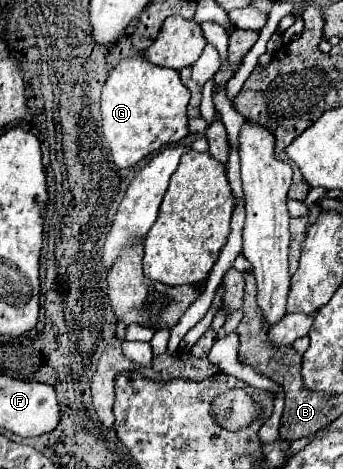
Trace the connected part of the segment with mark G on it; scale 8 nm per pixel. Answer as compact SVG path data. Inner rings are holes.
M133 57L121 61L111 75L107 77L101 93L101 127L105 141L111 147L113 163L117 167L129 169L135 163L139 163L143 157L177 143L183 139L189 129L187 129L187 103L189 103L189 89L181 83L179 73L175 69L165 69L165 67L155 67L147 63L143 57Z

